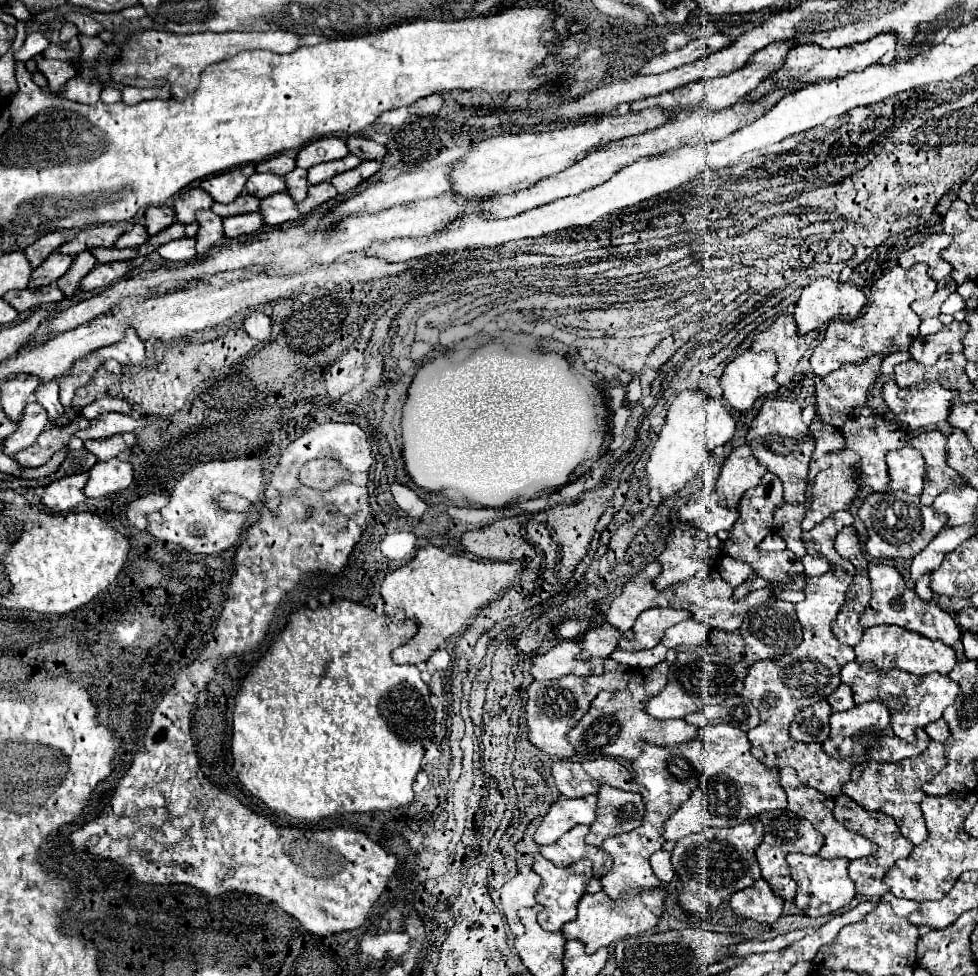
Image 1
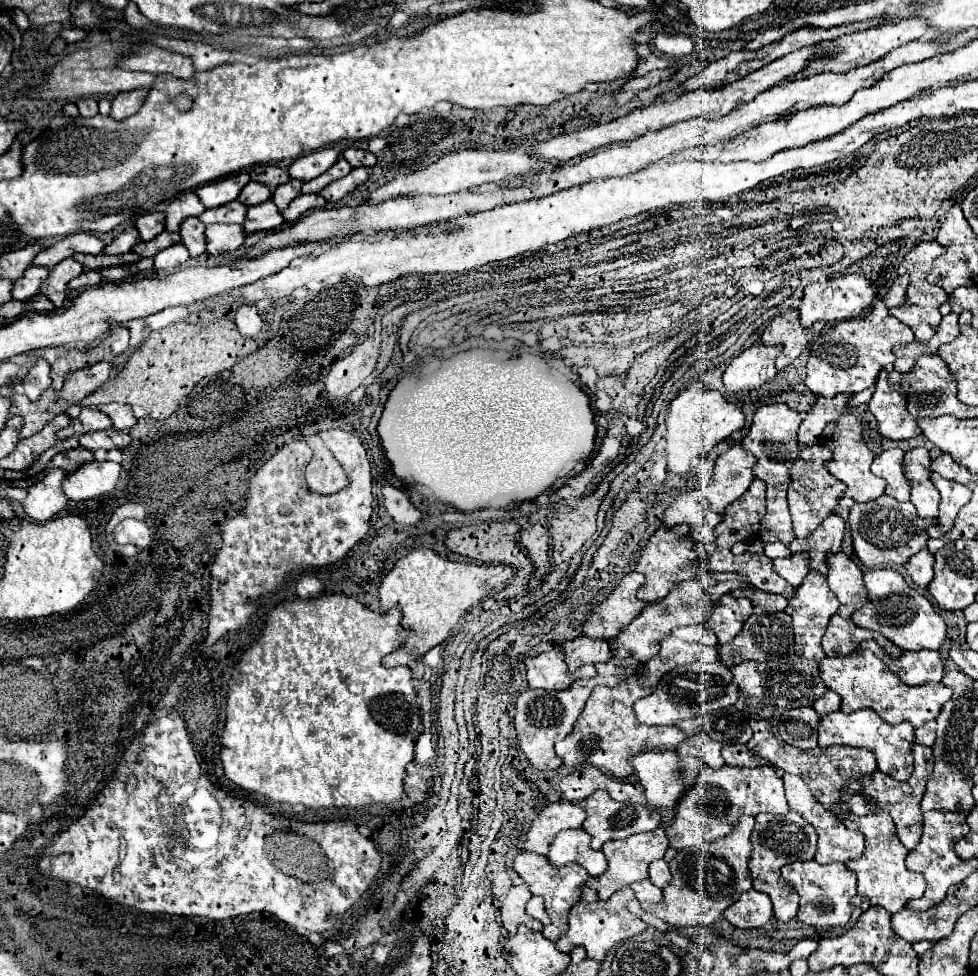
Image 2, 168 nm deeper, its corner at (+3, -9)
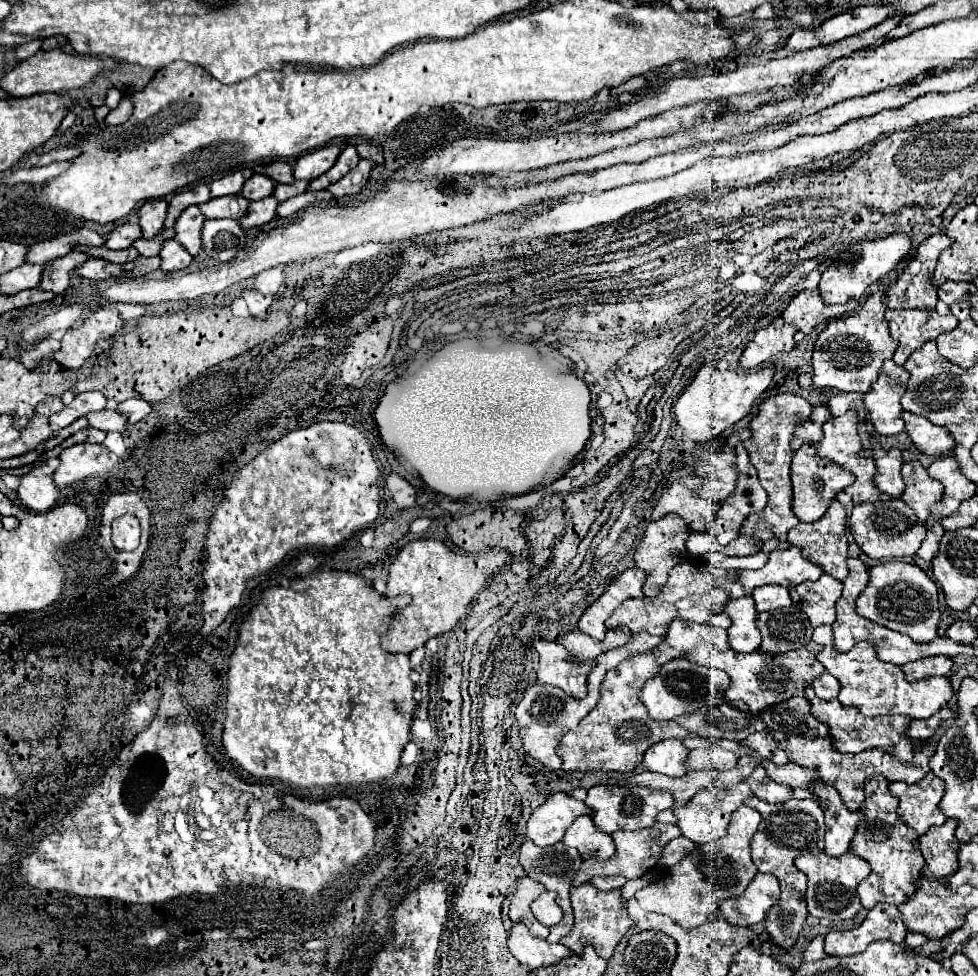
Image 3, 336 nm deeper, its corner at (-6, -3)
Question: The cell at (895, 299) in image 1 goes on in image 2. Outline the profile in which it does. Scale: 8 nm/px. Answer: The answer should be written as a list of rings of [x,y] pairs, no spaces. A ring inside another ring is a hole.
[[[899,275],[885,297],[877,305],[873,305],[865,317],[837,323],[813,343],[805,379],[809,391],[823,397],[835,397],[839,393],[859,393],[873,385],[877,373],[883,367],[895,363],[893,345],[907,345],[915,339],[911,327],[889,315],[891,307],[899,307],[907,301],[907,285],[909,275]]]

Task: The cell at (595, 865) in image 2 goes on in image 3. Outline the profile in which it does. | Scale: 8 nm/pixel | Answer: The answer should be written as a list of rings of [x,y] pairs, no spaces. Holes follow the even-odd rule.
[[[582,815],[578,817],[566,831],[564,835],[564,845],[574,847],[580,851],[582,859],[598,857],[598,859],[608,859],[614,853],[614,841],[608,833],[600,831],[594,823],[592,817]]]

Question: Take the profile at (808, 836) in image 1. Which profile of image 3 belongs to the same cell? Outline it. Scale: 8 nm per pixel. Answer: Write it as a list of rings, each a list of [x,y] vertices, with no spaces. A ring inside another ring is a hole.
[[[750,797],[744,801],[744,805],[758,809],[762,815],[758,831],[750,839],[752,861],[758,867],[758,871],[772,873],[780,881],[780,899],[768,911],[768,915],[764,919],[766,931],[768,931],[768,937],[774,945],[778,945],[782,951],[790,951],[796,945],[798,935],[802,931],[802,925],[808,917],[806,899],[804,899],[806,875],[800,869],[796,869],[794,859],[800,853],[818,855],[824,851],[824,829],[826,829],[824,827],[824,813],[822,813],[820,805],[816,801],[810,801],[810,799],[806,799],[806,801],[790,799],[786,803],[772,805],[772,803],[760,801],[756,797]]]

